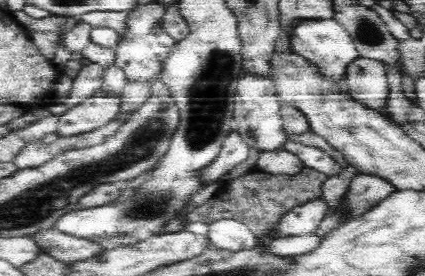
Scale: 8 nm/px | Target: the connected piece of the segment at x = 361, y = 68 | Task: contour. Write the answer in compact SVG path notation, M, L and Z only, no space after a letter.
M360 58L349 65L340 88L347 97L390 119L386 111L390 95L388 80L384 64Z

